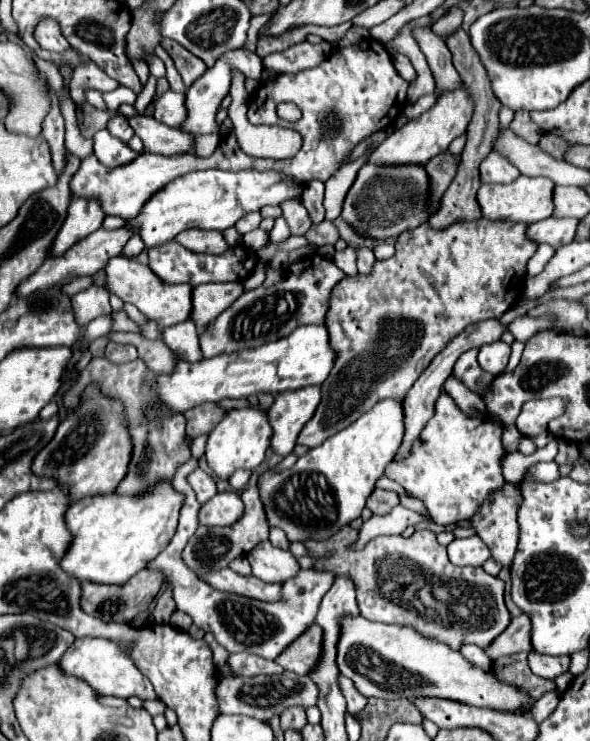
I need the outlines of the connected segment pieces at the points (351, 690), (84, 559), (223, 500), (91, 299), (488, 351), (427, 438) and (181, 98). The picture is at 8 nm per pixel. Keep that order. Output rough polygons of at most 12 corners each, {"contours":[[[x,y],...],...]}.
{"contours":[[[339,675],[339,689],[345,695],[351,716],[367,705],[367,697],[355,689],[353,681]],[[183,499],[73,503],[59,561],[79,583],[125,583],[169,545]],[[235,491],[201,505],[199,525],[231,525],[243,515]],[[89,287],[71,299],[75,321],[82,327],[111,313],[109,293]],[[503,341],[479,349],[479,365],[497,375],[505,369],[511,347]],[[443,393],[387,477],[437,525],[503,485],[501,427]],[[167,91],[155,101],[155,119],[181,127],[185,93]]]}

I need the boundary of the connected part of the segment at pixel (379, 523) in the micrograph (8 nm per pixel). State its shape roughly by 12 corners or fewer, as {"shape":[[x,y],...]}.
{"shape":[[397,505],[387,515],[363,521],[353,551],[375,535],[399,535],[427,521],[423,513]]}

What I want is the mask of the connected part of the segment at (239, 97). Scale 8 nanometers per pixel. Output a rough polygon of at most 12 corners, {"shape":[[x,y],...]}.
{"shape":[[235,73],[229,119],[249,157],[291,159],[303,145],[297,131],[247,121],[245,77]]}

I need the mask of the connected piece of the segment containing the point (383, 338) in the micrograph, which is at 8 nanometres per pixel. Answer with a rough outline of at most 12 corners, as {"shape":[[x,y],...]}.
{"shape":[[523,223],[405,231],[341,279],[297,443],[403,401],[523,295]]}

